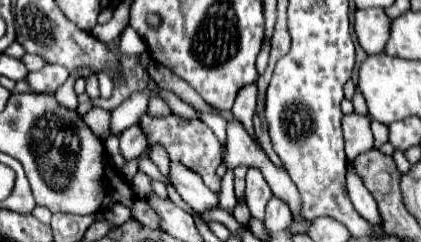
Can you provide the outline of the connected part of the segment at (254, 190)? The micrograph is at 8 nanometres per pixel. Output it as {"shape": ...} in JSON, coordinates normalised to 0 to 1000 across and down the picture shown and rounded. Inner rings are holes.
{"shape":[[[591,694],[587,711],[587,777],[582,777],[582,835],[596,868],[596,893],[610,909],[625,909],[629,893],[629,851],[644,826],[648,793],[639,760],[625,744],[625,719],[615,694]]]}

